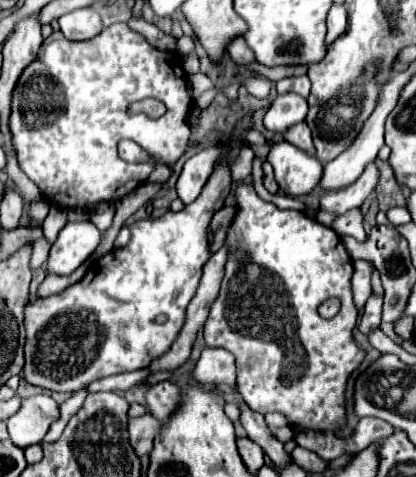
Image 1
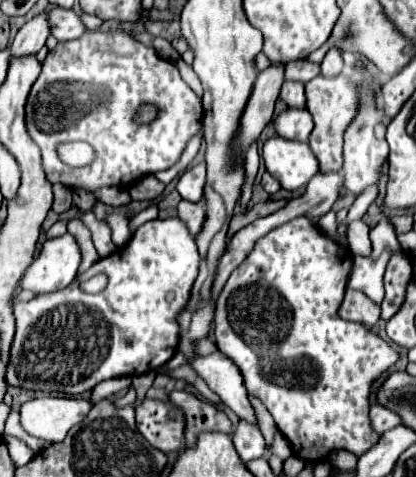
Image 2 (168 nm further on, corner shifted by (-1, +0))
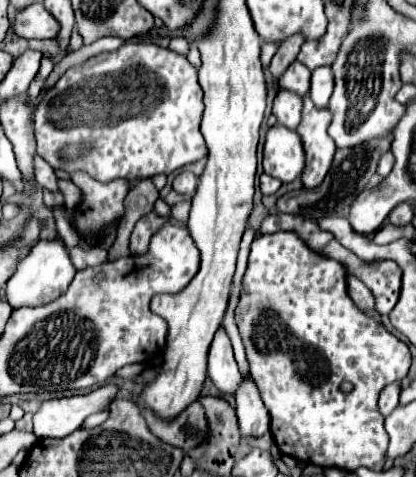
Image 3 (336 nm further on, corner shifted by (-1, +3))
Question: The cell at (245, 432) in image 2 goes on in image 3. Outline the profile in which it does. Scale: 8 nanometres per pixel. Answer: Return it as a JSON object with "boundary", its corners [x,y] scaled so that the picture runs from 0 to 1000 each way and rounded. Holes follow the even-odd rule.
{"boundary":[[[584,792],[570,818],[570,881],[584,918],[623,918],[647,906],[647,864],[608,797]]]}

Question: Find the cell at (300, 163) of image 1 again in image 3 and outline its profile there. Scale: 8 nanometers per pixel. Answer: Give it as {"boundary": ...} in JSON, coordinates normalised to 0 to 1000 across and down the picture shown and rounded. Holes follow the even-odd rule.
{"boundary":[[[675,260],[647,268],[632,310],[632,356],[675,382],[704,382],[733,356],[728,348],[733,319],[714,277]]]}

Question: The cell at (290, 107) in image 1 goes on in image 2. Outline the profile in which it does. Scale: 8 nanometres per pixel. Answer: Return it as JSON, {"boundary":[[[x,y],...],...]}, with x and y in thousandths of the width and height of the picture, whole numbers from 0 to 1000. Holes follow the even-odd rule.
{"boundary":[[[685,170],[675,182],[675,199],[671,199],[690,224],[714,224],[714,229],[733,229],[733,195],[728,195],[728,174],[719,170]]]}

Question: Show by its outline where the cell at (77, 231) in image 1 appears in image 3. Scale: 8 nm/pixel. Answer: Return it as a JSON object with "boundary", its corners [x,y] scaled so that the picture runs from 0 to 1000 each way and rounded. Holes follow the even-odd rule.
{"boundary":[[[94,503],[75,520],[75,528],[41,553],[36,574],[17,591],[17,608],[12,608],[17,633],[31,646],[113,637],[118,629],[132,629],[137,621],[147,621],[147,612],[161,608],[180,570],[185,570],[185,562],[175,558],[166,524],[147,503]]]}

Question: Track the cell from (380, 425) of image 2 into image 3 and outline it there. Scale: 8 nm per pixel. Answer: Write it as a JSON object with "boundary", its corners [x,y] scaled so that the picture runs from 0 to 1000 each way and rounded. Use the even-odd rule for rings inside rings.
{"boundary":[[[945,801],[945,805],[925,809],[911,830],[911,864],[930,876],[954,851],[959,851],[959,805]]]}

